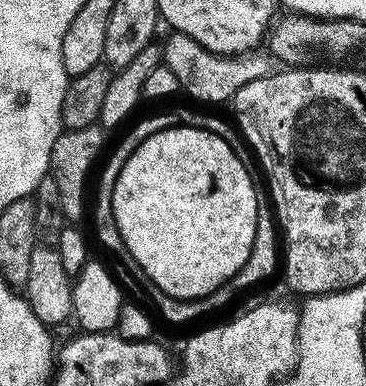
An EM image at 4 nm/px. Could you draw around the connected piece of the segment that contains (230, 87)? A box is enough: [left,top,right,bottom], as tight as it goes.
[162,30,271,104]

